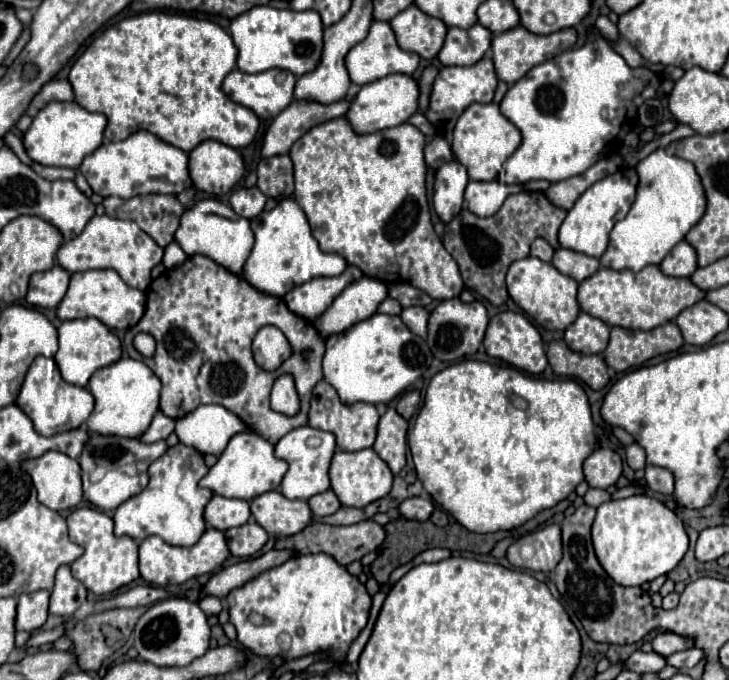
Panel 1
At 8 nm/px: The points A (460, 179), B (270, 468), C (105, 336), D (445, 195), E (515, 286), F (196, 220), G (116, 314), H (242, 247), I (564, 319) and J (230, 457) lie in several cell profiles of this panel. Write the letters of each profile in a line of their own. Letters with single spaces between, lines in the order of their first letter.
A D
B J
C
E I
F H
G

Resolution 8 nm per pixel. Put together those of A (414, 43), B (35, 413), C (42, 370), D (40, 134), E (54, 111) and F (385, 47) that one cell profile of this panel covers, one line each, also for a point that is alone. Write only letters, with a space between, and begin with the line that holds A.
A
B C
D E
F

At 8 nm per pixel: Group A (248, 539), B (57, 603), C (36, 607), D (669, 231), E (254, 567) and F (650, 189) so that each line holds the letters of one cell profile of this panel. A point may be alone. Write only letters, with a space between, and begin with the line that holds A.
A
B
C
D F
E

